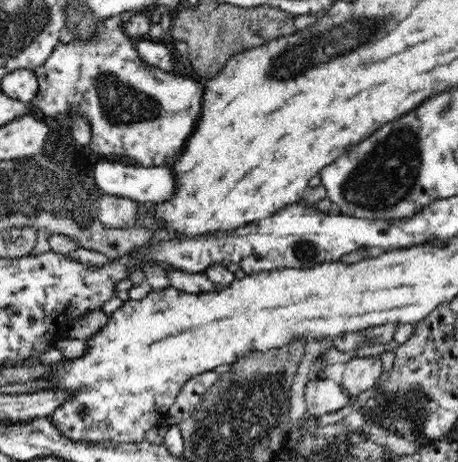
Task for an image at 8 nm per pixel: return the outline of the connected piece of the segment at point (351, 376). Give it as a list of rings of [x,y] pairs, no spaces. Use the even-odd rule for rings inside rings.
[[[356,356],[345,364],[341,384],[353,400],[364,390],[376,388],[382,374],[378,356]]]

